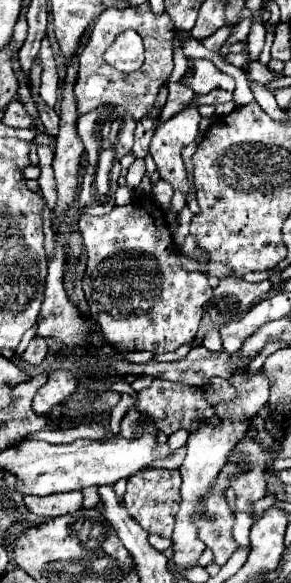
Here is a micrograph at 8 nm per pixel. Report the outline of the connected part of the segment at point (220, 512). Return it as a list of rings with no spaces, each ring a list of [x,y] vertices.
[[[225,464],[225,468],[217,476],[215,490],[205,498],[205,512],[197,520],[197,528],[201,534],[201,540],[207,544],[207,548],[215,554],[215,564],[223,566],[229,556],[237,550],[237,544],[233,544],[231,530],[233,530],[233,512],[225,502],[223,492],[229,486],[229,478],[237,476],[237,468]]]

